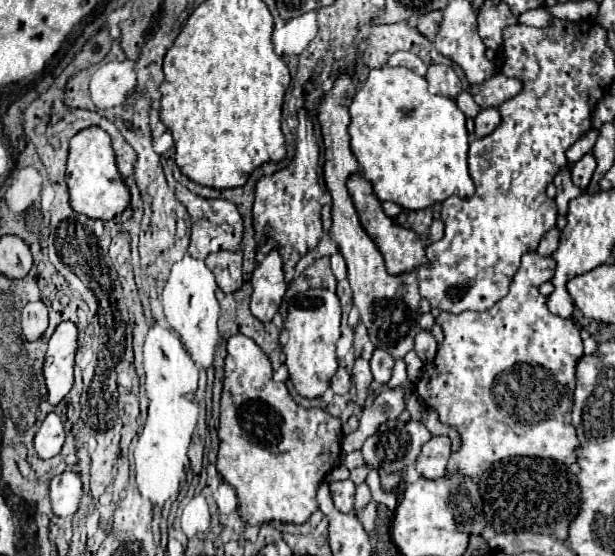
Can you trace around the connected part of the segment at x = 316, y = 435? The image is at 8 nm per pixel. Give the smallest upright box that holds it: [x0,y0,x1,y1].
[218,334,342,524]

